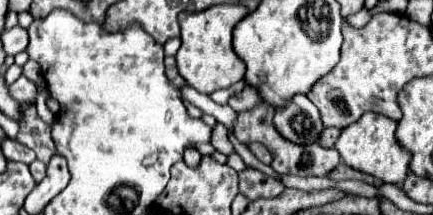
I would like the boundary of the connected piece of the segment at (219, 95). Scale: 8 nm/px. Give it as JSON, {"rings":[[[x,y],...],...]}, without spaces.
{"rings":[[[242,79],[238,83],[230,86],[229,88],[217,90],[213,92],[210,97],[213,101],[215,101],[218,104],[225,105],[228,103],[228,100],[231,96],[234,96],[234,94],[240,94],[240,92],[247,86],[247,82],[245,82],[245,79]]]}

